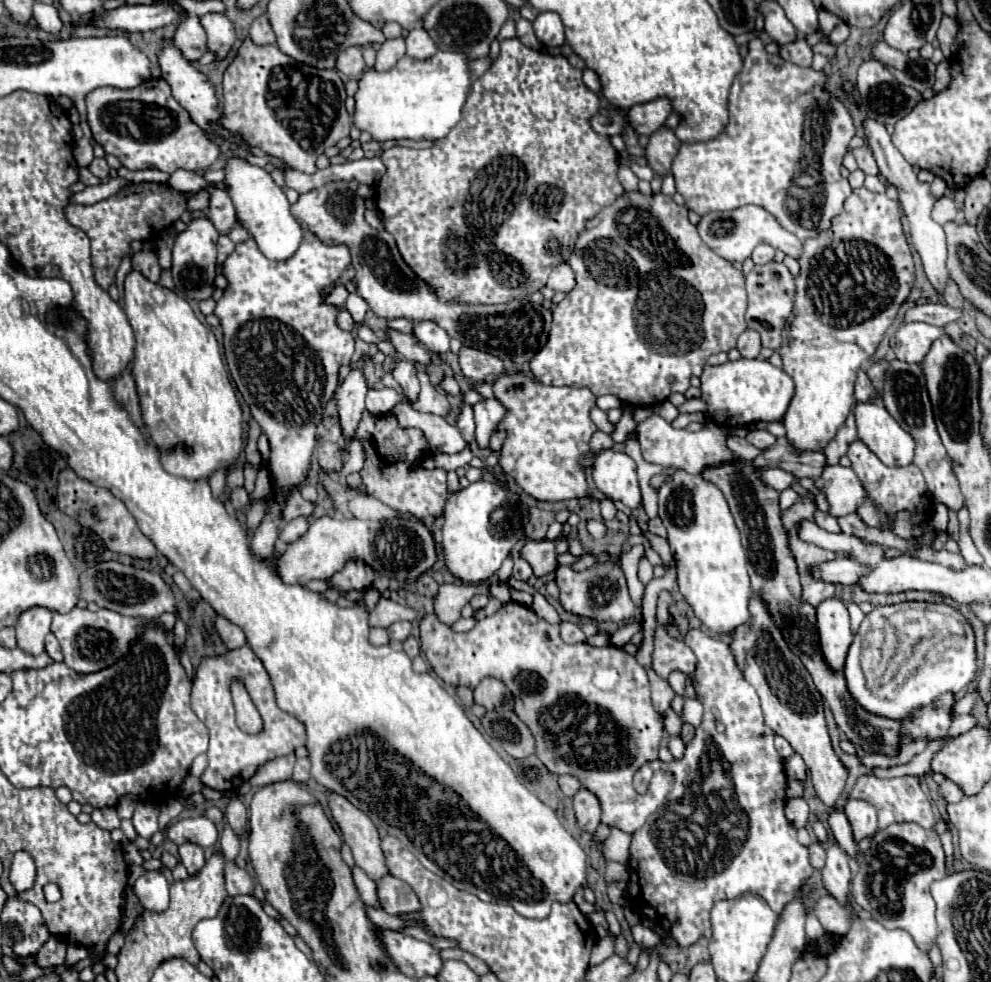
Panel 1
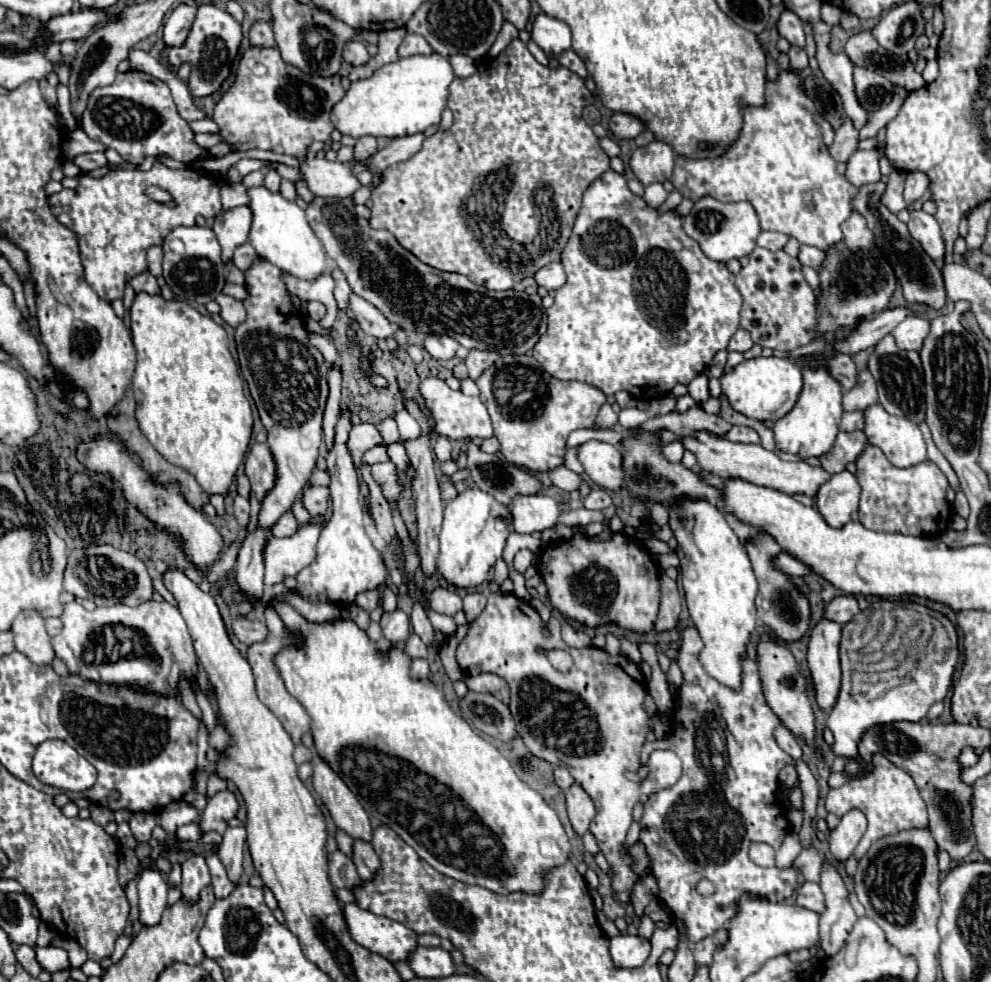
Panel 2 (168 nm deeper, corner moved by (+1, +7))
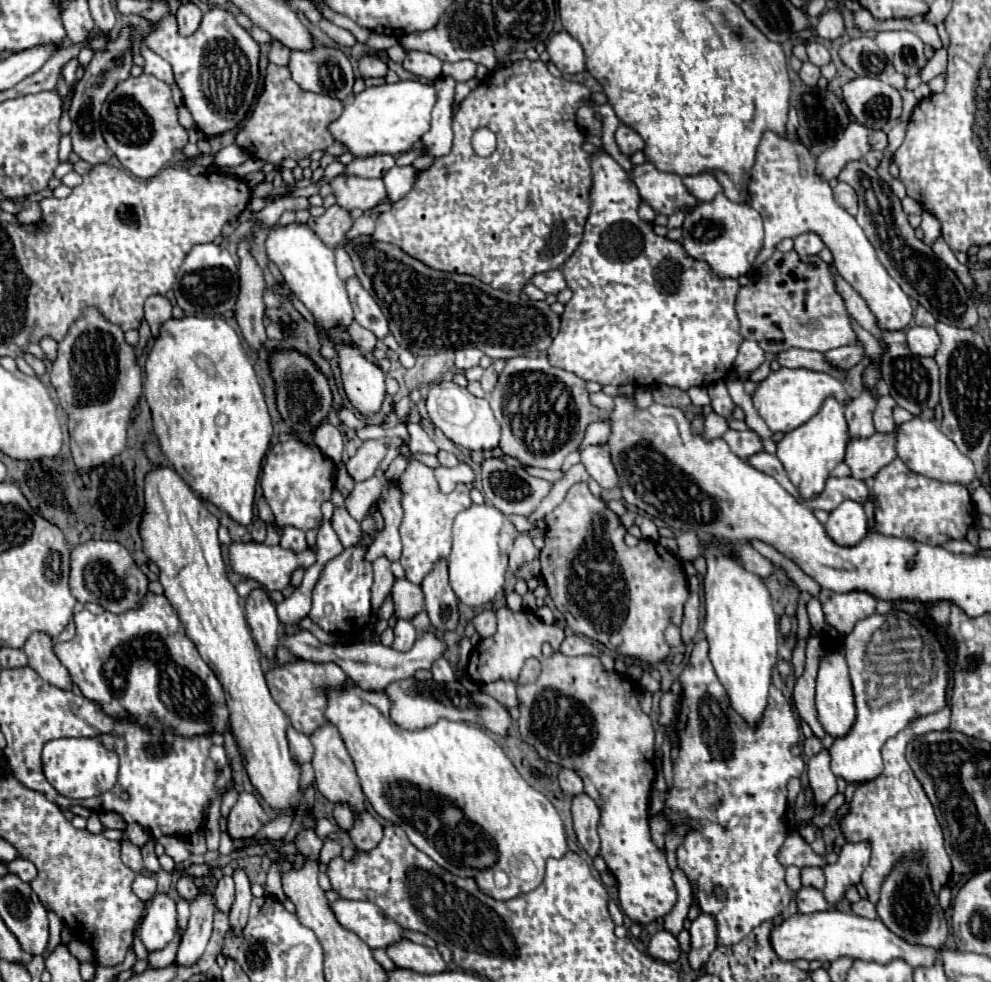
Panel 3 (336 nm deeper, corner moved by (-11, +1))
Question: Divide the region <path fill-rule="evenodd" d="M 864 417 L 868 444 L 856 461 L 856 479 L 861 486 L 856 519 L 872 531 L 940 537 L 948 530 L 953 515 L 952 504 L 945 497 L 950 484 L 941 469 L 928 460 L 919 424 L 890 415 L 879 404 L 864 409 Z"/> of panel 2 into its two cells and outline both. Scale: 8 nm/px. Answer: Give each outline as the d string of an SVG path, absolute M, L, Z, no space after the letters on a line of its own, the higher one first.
M874 404L864 409L865 427L868 444L875 445L883 451L883 455L895 467L914 467L918 463L928 460L927 444L919 424L907 419L887 413L883 406Z
M867 444L856 465L856 479L861 486L856 519L867 529L929 538L940 537L948 530L953 508L945 494L950 484L933 461L926 460L914 467L895 467L879 447Z

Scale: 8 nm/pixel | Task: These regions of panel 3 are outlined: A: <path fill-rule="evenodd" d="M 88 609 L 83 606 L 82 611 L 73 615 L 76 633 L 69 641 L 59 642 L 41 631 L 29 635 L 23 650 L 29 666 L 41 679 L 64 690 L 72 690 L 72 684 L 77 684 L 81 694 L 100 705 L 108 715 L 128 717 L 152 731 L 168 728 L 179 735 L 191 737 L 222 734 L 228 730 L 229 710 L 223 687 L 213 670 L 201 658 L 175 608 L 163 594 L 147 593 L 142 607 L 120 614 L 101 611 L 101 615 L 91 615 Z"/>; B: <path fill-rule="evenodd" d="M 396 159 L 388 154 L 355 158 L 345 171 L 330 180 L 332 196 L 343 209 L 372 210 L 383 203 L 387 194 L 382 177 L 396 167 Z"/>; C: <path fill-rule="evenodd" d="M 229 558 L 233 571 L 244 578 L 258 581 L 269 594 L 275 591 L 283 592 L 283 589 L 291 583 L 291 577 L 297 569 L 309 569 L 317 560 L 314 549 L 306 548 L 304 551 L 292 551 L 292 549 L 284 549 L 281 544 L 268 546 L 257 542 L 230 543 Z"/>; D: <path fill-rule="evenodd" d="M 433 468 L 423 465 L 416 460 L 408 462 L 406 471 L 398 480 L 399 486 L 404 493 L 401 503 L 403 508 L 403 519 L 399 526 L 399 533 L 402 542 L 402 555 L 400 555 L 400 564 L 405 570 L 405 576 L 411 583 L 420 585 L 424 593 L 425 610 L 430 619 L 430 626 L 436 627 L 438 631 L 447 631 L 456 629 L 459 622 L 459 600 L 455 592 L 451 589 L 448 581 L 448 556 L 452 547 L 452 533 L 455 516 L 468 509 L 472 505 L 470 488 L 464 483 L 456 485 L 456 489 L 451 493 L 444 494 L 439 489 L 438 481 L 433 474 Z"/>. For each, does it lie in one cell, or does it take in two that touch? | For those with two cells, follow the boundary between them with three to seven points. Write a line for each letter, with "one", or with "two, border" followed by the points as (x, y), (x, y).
A: two, border (55, 640), (53, 642), (54, 652), (68, 671), (72, 683)
B: two, border (343, 173), (362, 176), (381, 178)
C: one
D: two, border (446, 559), (444, 557), (440, 558), (422, 578), (420, 584)

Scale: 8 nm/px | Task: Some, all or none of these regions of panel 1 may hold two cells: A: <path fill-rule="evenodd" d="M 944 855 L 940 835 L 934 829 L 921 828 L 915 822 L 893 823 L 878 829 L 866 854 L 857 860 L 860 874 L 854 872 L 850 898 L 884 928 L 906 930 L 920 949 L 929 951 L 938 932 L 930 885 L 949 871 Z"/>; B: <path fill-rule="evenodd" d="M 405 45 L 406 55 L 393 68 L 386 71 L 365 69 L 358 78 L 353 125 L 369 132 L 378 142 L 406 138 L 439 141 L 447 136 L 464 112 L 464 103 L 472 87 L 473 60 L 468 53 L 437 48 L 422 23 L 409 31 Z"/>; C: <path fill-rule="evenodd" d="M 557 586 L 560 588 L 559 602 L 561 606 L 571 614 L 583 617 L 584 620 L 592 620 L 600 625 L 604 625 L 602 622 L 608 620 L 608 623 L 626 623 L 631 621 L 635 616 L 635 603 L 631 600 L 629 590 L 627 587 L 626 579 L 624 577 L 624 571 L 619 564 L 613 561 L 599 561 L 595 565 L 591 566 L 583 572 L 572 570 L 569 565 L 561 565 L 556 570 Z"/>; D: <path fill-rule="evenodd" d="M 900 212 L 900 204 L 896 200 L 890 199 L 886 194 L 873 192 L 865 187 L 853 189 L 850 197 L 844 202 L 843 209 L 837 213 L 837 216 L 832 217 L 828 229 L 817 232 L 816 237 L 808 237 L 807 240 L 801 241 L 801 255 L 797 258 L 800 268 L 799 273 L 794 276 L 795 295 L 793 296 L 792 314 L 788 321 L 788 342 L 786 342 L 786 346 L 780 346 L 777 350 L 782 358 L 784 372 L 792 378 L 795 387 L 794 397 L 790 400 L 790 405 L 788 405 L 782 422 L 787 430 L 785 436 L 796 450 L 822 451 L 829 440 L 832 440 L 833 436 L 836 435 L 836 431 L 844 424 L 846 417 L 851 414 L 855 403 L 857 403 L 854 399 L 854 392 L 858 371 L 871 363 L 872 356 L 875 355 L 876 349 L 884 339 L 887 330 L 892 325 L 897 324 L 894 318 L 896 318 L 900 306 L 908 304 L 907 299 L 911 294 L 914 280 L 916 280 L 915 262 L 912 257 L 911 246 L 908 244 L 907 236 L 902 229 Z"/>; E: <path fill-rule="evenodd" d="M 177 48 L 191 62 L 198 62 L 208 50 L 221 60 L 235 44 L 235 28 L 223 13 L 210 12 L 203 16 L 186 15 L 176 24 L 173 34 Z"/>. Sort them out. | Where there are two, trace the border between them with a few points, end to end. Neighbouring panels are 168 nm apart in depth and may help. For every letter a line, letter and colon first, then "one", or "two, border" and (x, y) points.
A: one
B: two, border (439, 49), (423, 59), (406, 55)
C: one
D: one
E: two, border (199, 17), (199, 24), (205, 32), (209, 49)

